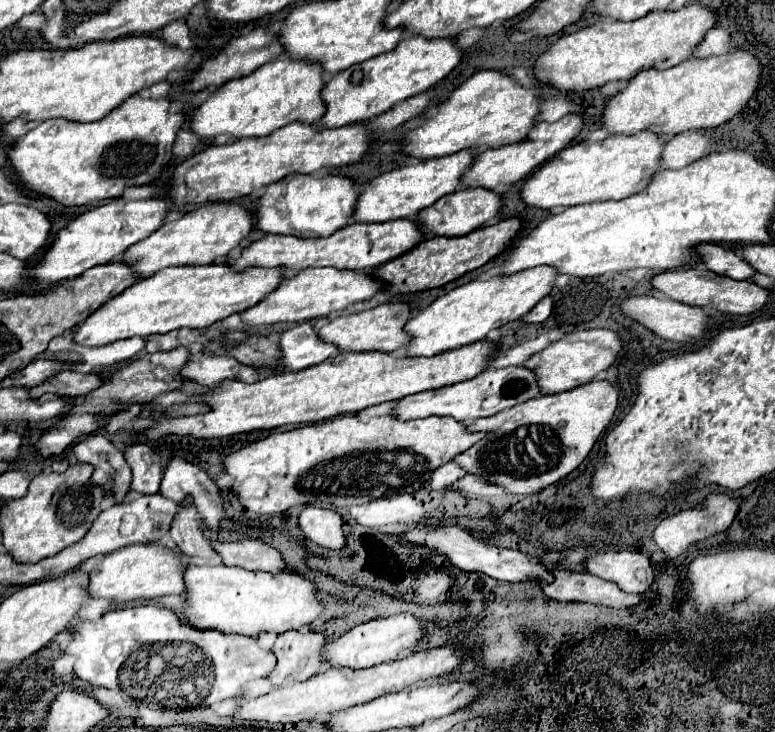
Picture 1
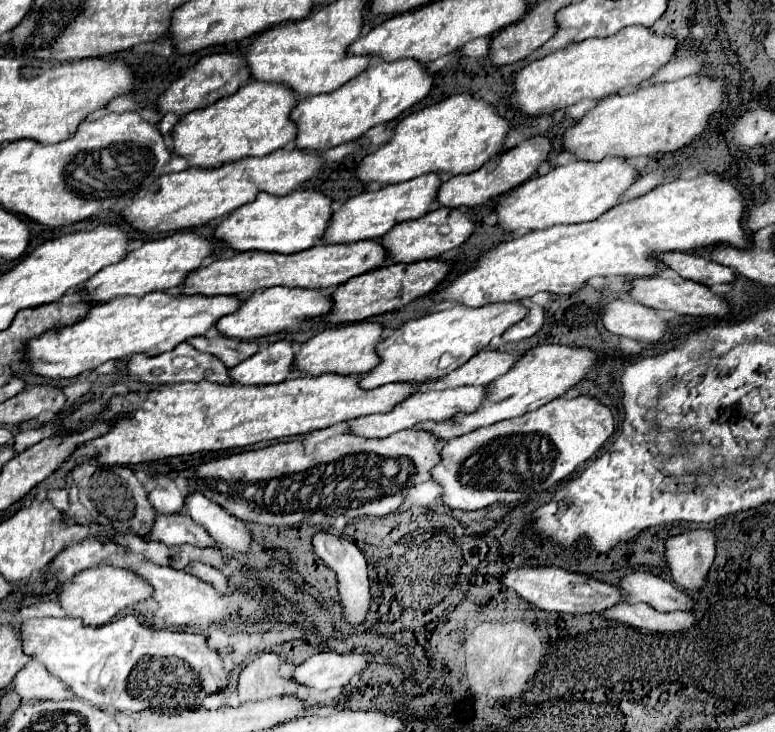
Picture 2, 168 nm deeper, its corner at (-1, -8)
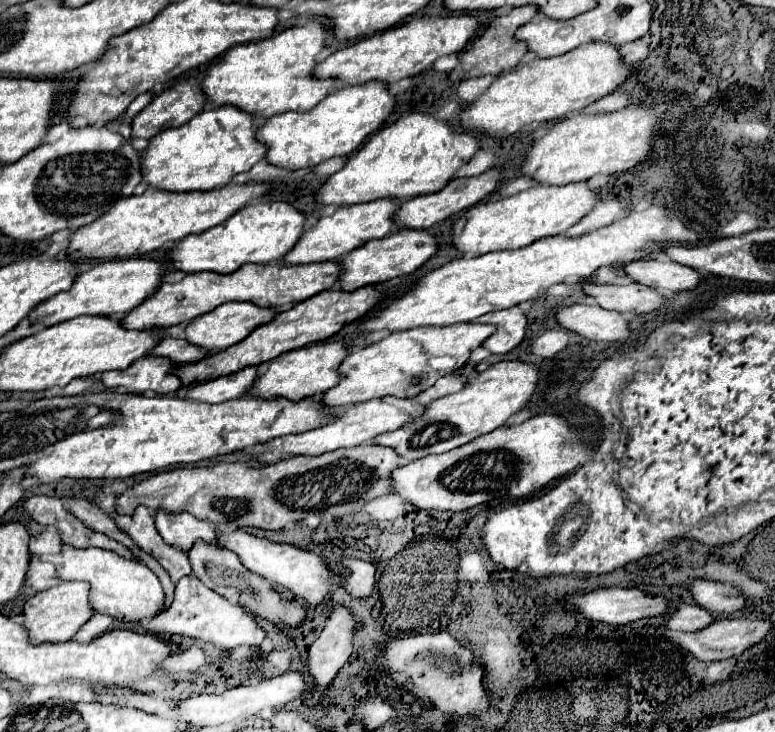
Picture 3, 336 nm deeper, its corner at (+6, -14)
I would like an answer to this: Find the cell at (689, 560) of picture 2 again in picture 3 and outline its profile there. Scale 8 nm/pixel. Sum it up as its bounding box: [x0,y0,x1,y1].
[688,580,748,614]

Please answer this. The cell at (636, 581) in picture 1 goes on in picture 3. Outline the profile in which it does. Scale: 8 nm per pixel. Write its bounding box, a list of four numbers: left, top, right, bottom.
[666,604,714,632]

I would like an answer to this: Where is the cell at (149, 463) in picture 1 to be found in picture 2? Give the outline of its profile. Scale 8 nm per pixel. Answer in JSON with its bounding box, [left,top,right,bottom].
[149,474,185,514]

